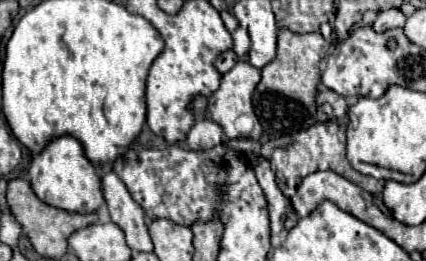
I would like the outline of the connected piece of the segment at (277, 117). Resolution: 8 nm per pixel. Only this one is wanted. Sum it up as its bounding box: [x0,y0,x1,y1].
[252,28,330,138]

